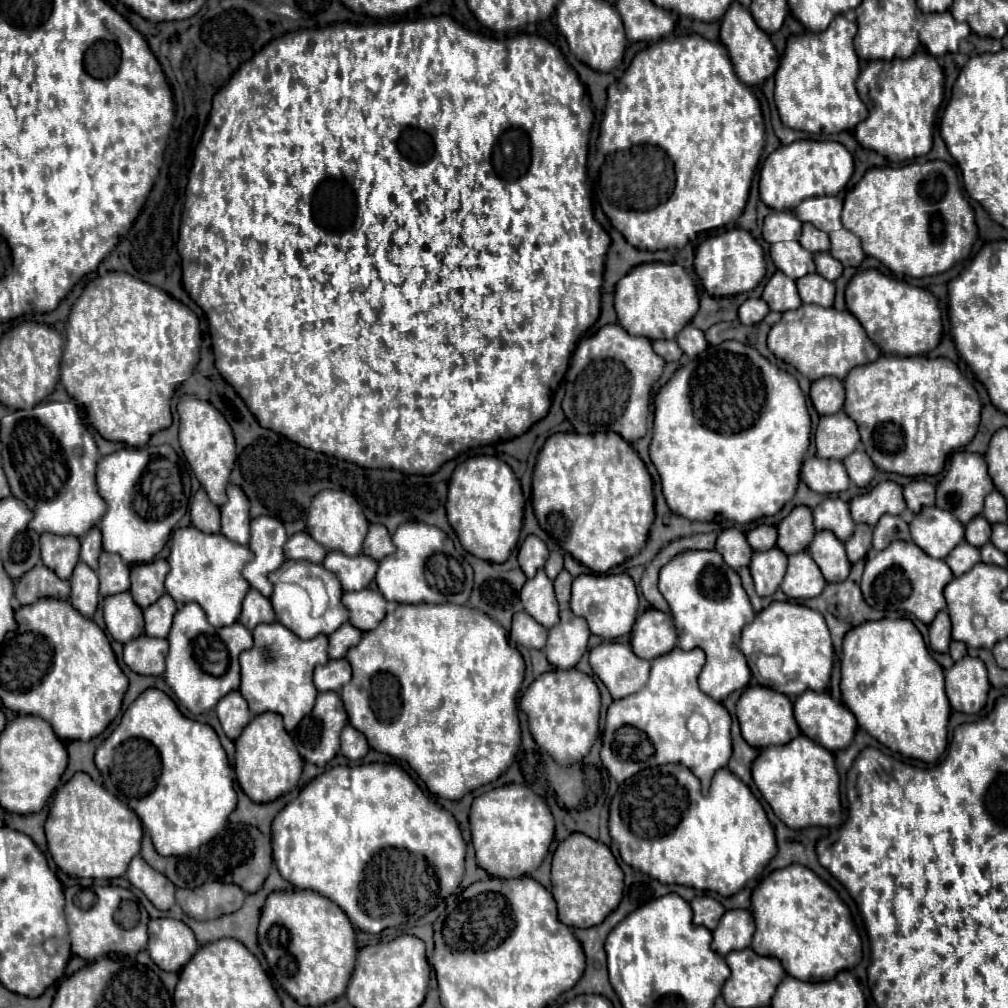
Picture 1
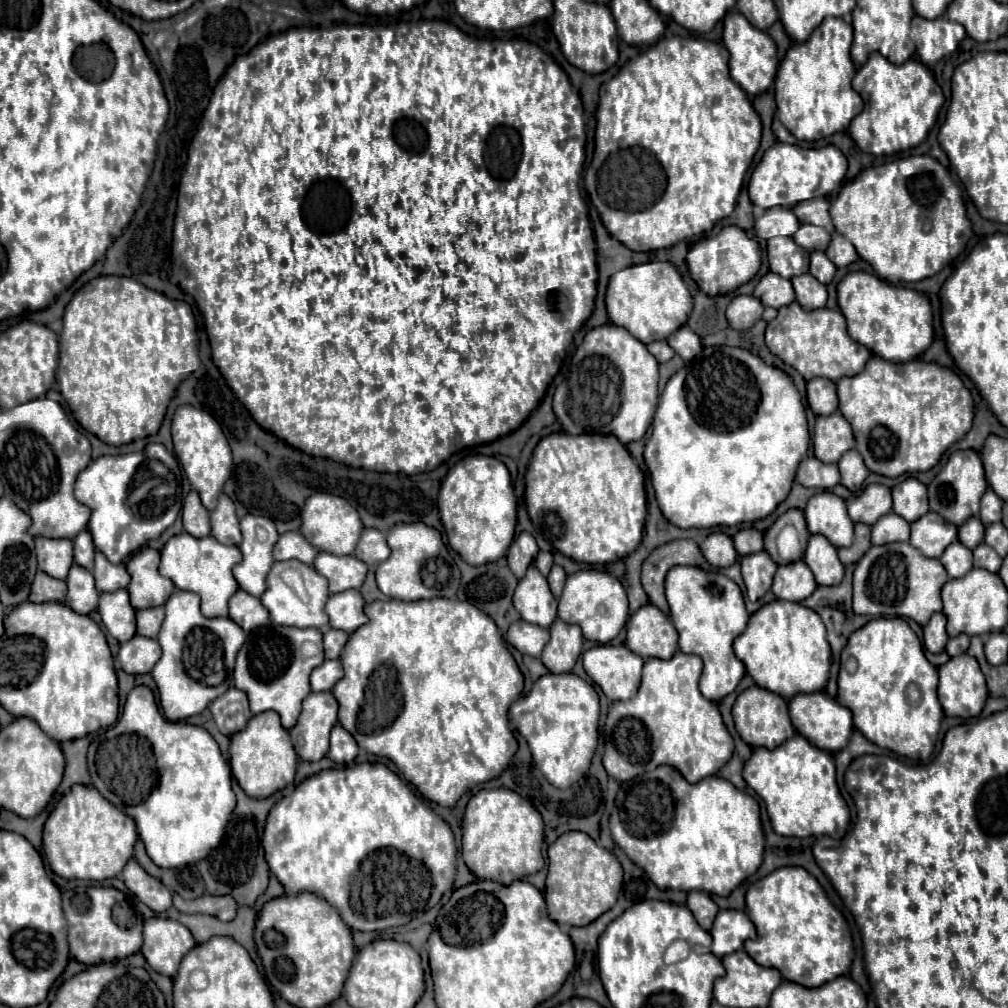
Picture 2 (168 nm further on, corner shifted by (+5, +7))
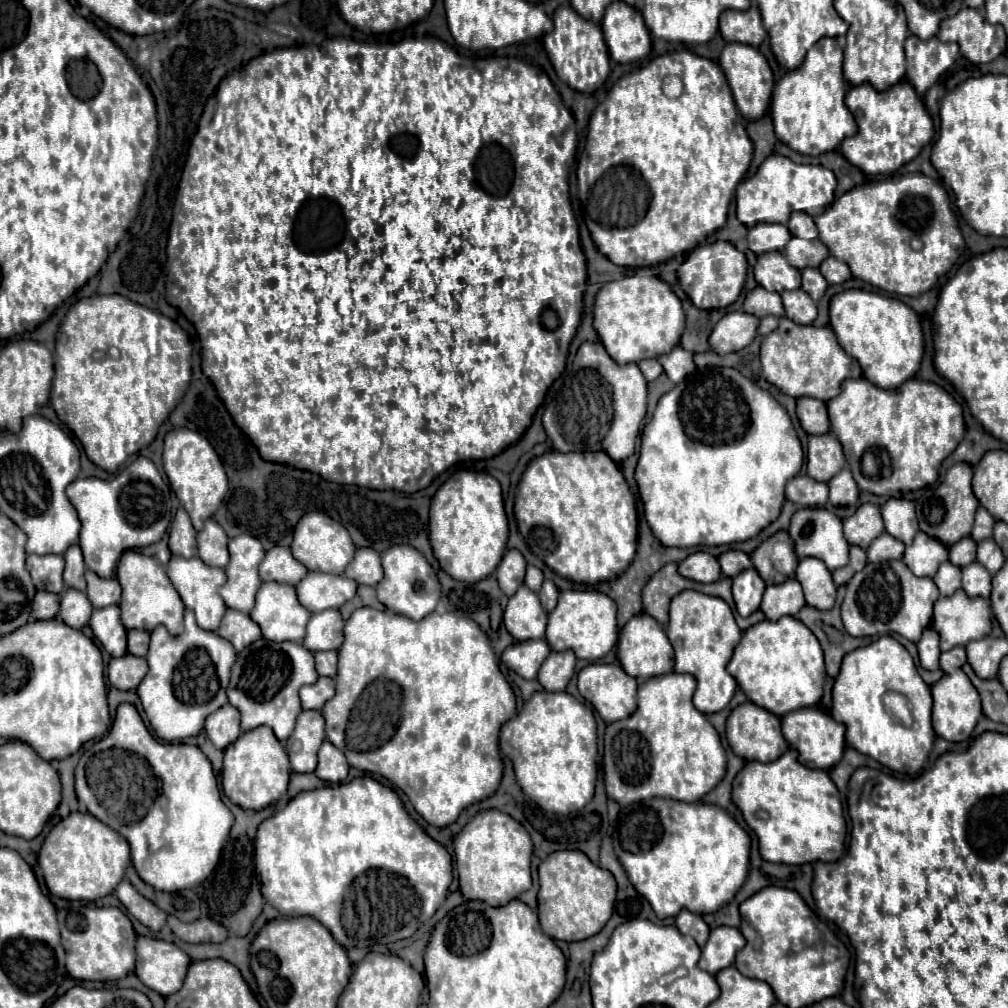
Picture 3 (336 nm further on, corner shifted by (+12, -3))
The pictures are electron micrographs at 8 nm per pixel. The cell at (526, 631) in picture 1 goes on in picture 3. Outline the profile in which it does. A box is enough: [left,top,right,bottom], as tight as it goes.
[502,639,550,679]

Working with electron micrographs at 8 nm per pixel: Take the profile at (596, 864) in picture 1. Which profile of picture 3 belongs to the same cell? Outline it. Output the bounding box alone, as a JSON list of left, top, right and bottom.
[538,851,616,943]

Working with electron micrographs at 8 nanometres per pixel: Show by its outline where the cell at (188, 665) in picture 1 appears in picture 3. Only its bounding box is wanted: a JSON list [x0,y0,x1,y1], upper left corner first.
[136,609,236,741]

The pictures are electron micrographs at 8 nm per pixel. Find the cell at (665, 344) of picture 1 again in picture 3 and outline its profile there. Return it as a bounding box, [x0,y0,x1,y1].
[638,359,662,381]

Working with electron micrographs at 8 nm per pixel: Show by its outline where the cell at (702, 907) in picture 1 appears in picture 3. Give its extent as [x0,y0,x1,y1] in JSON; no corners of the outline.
[676,911,710,947]

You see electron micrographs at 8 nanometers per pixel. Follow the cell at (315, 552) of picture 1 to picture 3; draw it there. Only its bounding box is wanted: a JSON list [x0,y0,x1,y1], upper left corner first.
[260,547,308,585]

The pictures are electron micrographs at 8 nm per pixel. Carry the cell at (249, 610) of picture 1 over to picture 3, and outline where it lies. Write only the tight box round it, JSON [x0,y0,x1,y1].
[218,609,260,651]

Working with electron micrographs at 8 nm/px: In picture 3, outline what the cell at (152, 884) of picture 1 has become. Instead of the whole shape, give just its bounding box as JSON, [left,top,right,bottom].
[116,879,166,931]

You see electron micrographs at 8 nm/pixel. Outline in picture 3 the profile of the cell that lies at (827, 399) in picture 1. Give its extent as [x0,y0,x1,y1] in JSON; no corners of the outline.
[796,397,828,435]

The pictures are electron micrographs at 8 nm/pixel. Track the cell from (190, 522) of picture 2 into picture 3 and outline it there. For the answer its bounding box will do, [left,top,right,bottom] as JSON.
[168,507,198,557]

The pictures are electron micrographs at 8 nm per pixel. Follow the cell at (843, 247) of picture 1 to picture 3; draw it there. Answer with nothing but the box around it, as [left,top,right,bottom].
[818,257,852,285]

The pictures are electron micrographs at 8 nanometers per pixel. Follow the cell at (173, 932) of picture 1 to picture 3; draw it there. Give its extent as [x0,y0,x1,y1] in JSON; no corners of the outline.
[136,937,190,997]

